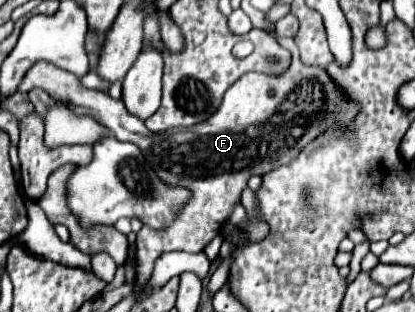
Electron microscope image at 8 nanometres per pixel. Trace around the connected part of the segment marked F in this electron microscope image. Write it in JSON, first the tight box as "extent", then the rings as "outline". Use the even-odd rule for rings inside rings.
{"extent":[20,38,360,292],"outline":[[[280,38],[280,46],[290,50],[294,56],[288,72],[282,76],[266,76],[258,72],[244,74],[232,88],[228,88],[220,110],[216,110],[212,118],[170,134],[150,132],[140,118],[126,110],[122,100],[114,100],[106,92],[84,88],[76,74],[64,72],[48,62],[38,62],[20,84],[20,92],[44,88],[58,102],[68,102],[68,106],[78,114],[92,114],[100,124],[112,130],[118,140],[136,144],[164,182],[192,190],[192,202],[180,210],[176,222],[172,222],[168,230],[148,230],[148,226],[142,226],[136,234],[136,286],[140,292],[146,288],[160,254],[172,250],[196,254],[212,242],[234,206],[240,202],[240,194],[248,186],[250,176],[262,176],[292,162],[304,144],[326,132],[352,130],[360,106],[348,100],[324,68],[304,66],[298,56],[298,46],[292,40]]]}

